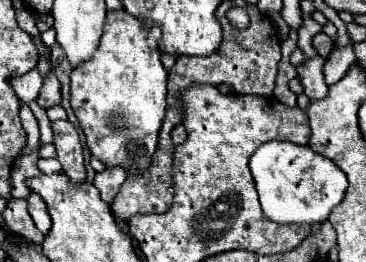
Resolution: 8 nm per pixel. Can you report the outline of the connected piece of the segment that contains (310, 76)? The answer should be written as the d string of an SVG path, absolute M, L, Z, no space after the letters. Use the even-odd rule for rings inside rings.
M312 58L306 64L300 64L298 70L298 78L304 86L304 94L314 102L320 98L326 98L328 94L328 86L324 82L324 74L322 74L322 66L324 66L324 58Z

